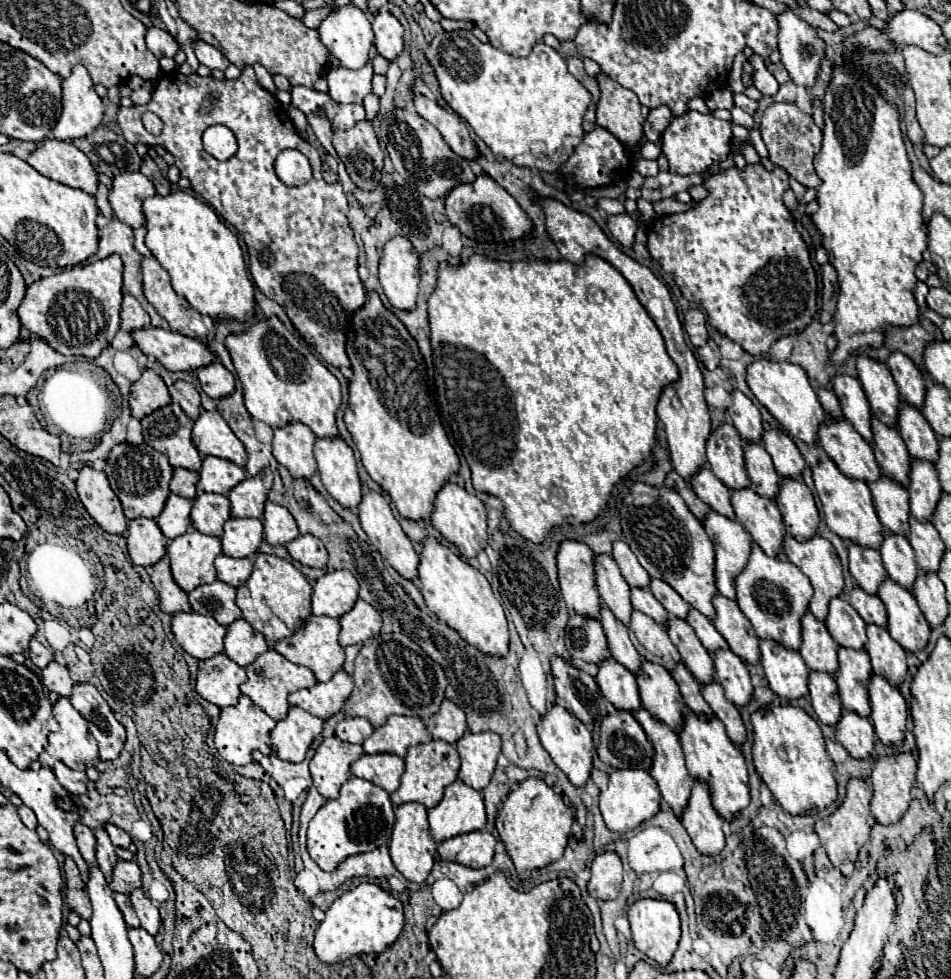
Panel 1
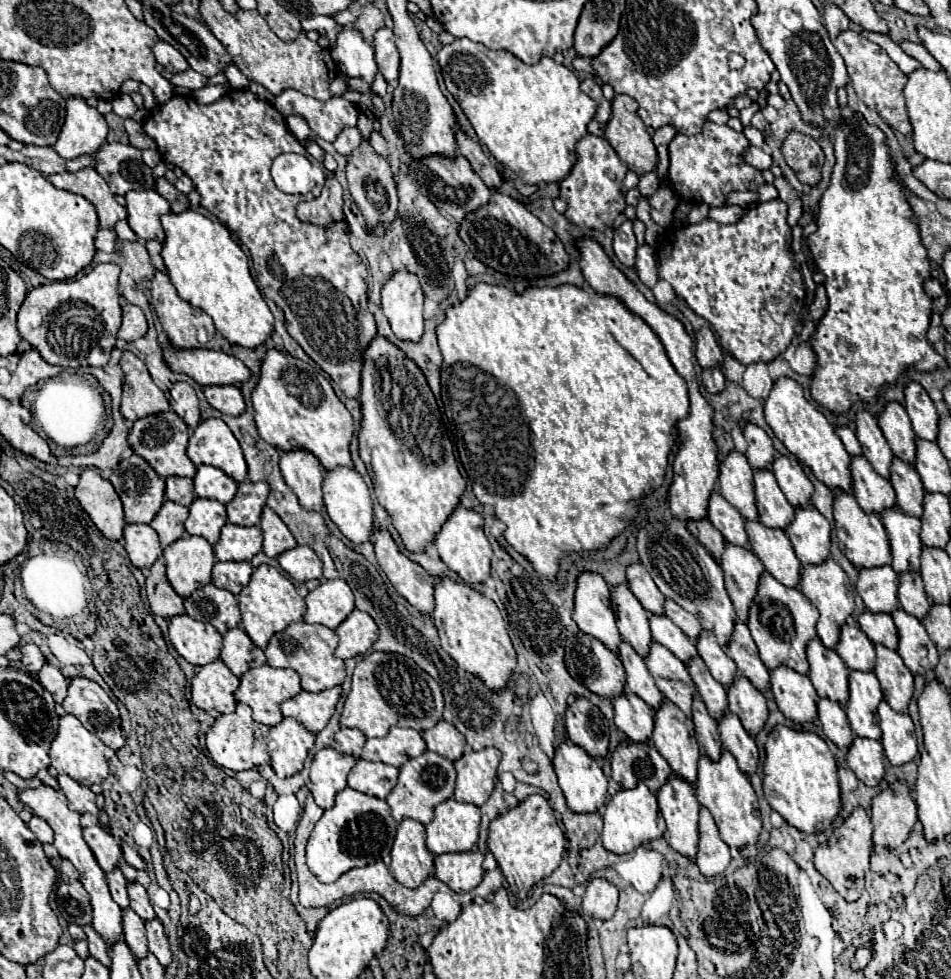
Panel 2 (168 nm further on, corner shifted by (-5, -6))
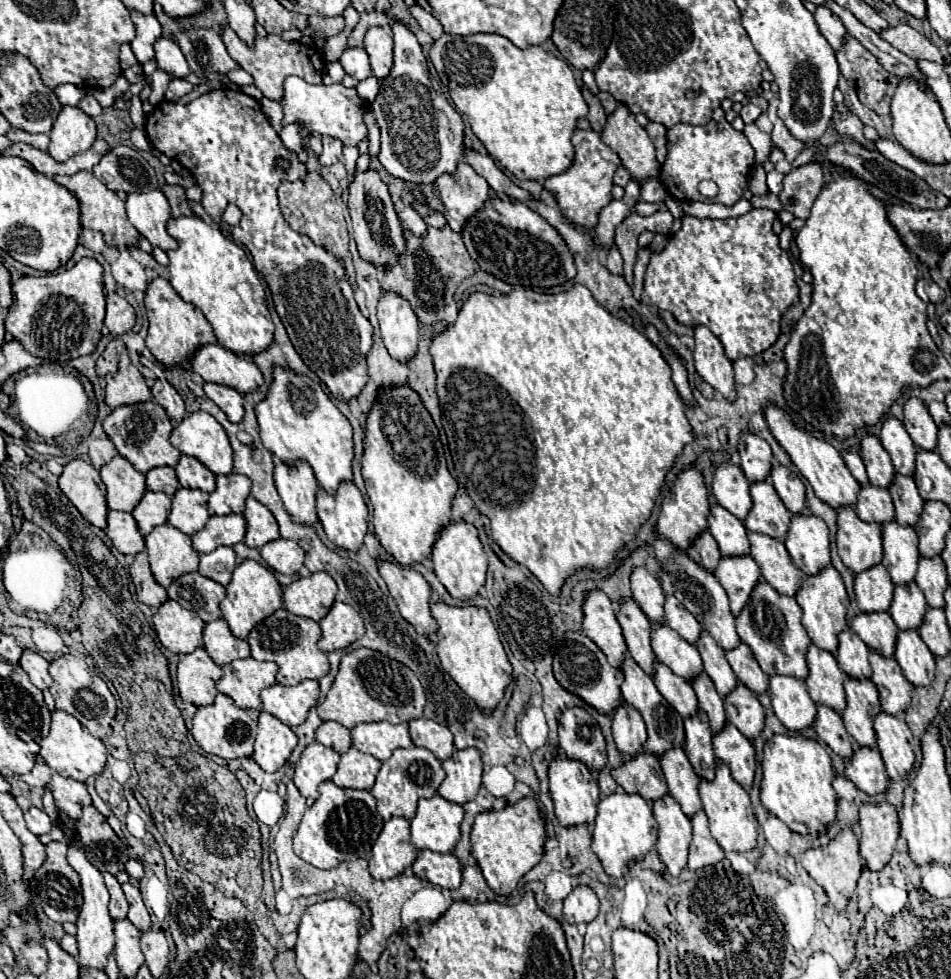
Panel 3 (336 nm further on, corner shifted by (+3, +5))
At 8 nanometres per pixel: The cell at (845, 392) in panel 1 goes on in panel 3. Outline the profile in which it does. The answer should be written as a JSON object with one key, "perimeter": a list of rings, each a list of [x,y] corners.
{"perimeter":[[[865,434],[861,440],[861,458],[865,462],[867,474],[869,474],[869,482],[875,486],[889,486],[893,476],[895,476],[895,468],[891,464],[889,454],[885,452],[885,448],[881,446],[879,438],[873,434]]]}

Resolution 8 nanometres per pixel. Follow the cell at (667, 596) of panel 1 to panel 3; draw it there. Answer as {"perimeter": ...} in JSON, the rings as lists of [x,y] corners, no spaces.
{"perimeter":[[[667,596],[667,600],[665,600],[665,622],[687,642],[691,642],[691,644],[697,642],[701,624],[675,596]]]}

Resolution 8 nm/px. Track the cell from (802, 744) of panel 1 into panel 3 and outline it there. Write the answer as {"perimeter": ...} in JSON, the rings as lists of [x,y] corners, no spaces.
{"perimeter":[[[773,734],[763,748],[763,780],[761,780],[761,802],[779,820],[783,820],[793,832],[819,834],[835,822],[837,794],[831,786],[835,770],[831,756],[813,738],[803,734],[785,736]]]}

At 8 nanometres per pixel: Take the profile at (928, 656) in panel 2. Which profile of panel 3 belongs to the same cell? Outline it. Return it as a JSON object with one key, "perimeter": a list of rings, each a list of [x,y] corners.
{"perimeter":[[[905,630],[897,636],[895,658],[913,686],[929,686],[935,678],[935,656],[921,640],[917,630]]]}

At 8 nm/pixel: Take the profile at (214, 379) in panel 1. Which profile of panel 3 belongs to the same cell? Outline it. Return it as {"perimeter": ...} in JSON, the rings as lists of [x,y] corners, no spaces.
{"perimeter":[[[207,382],[203,386],[203,390],[227,414],[227,418],[231,422],[241,422],[241,418],[243,418],[243,396],[237,390],[223,386],[223,384],[213,384],[213,382]]]}

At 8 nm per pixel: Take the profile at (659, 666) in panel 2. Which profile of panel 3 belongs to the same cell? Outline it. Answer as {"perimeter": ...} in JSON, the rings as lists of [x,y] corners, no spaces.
{"perimeter":[[[659,660],[653,662],[653,682],[657,684],[657,690],[661,692],[661,696],[665,696],[665,700],[683,716],[693,716],[697,712],[697,696],[695,690],[691,688],[691,684],[677,676],[667,664],[661,664]]]}

